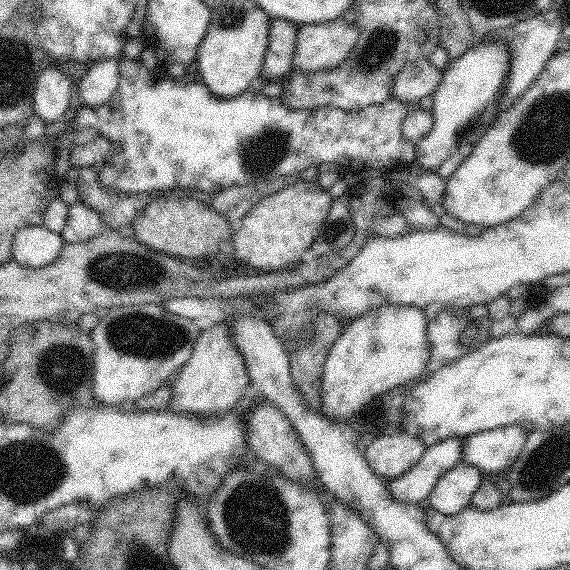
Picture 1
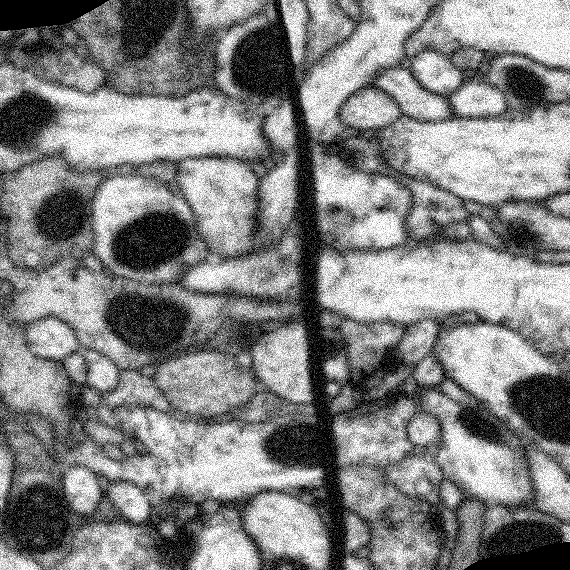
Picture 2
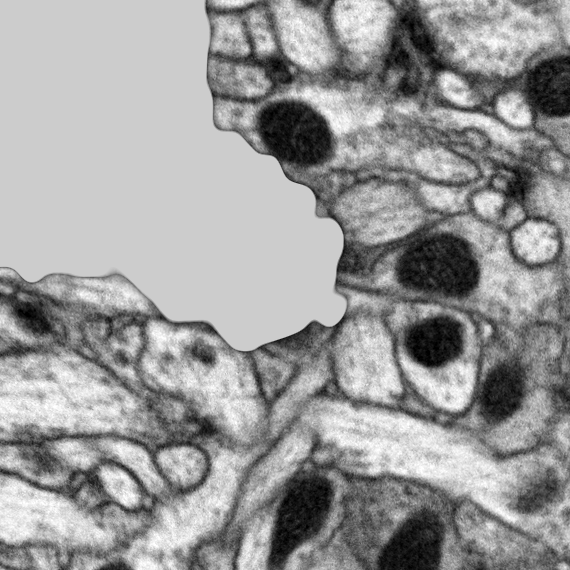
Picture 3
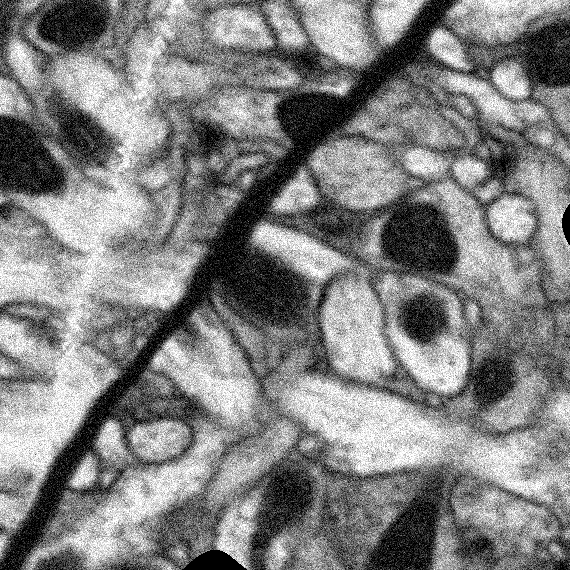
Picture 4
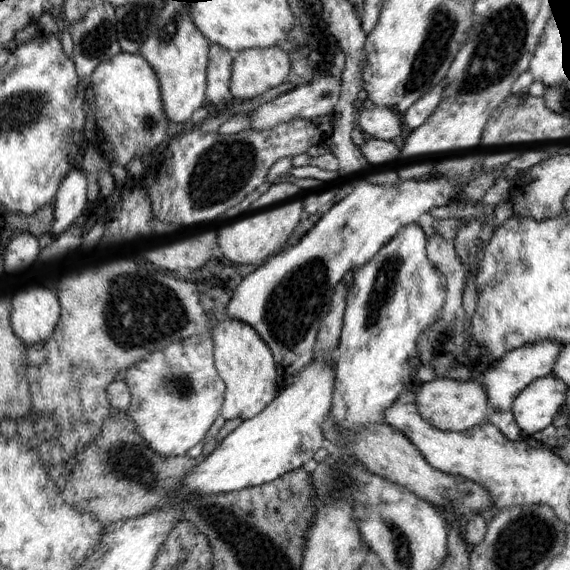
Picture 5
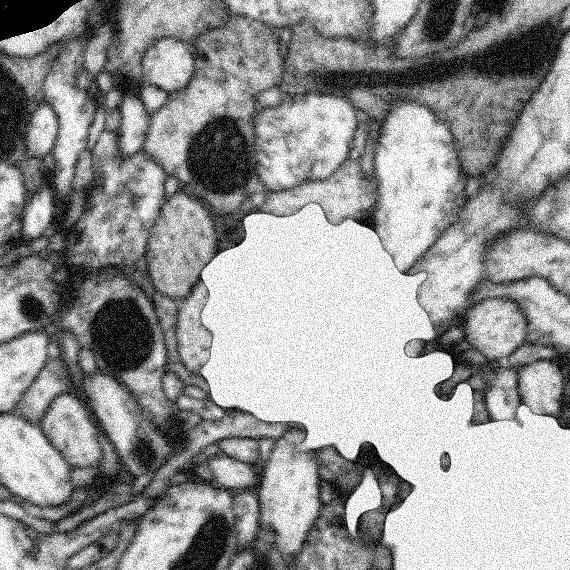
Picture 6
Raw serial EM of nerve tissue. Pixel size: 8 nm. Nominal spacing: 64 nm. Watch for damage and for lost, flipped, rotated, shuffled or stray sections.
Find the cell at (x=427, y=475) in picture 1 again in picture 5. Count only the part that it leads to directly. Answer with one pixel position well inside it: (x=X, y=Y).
(x=522, y=366)

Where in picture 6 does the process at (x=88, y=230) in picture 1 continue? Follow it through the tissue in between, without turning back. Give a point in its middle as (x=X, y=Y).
(x=134, y=117)

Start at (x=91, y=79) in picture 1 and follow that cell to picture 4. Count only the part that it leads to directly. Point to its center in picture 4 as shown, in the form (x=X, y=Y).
(x=450, y=50)

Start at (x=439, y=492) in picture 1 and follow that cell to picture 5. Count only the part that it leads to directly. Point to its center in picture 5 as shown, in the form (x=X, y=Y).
(x=535, y=408)

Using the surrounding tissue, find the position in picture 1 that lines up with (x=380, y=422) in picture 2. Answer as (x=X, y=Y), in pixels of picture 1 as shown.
(x=377, y=145)

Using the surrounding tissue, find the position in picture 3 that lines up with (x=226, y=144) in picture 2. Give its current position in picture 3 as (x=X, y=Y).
(x=356, y=418)

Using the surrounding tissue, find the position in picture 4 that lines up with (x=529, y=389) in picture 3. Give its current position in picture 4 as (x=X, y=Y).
(x=525, y=371)

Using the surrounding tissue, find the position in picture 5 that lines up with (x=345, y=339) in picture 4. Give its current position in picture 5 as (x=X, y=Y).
(x=257, y=379)

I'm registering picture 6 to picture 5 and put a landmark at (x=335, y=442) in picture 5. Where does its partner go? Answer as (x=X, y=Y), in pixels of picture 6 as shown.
(x=470, y=219)

